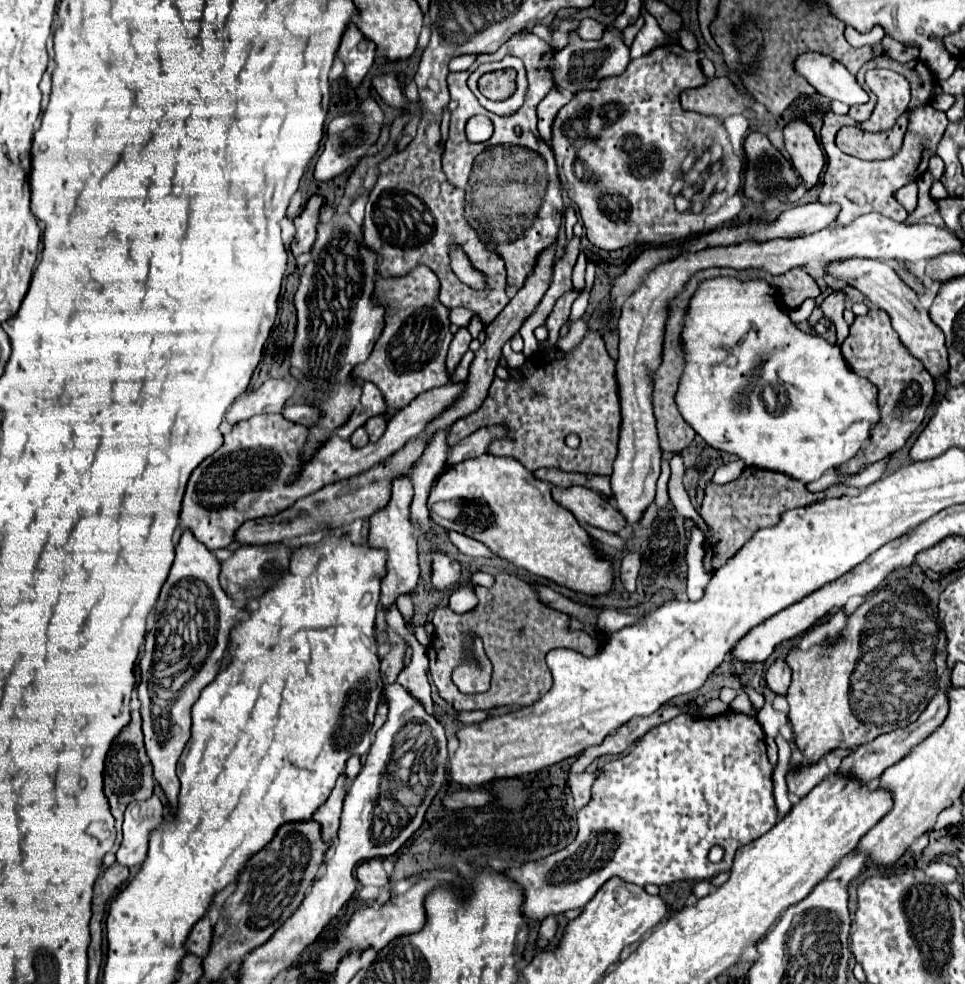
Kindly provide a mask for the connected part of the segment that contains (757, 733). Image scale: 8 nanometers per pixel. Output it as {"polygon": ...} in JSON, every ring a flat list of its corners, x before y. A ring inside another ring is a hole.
{"polygon":[[728,712,694,720,680,714,652,728,628,756,604,766,604,774,592,786,590,804,578,812,578,836,572,844,538,862,526,862,520,868,504,872,524,890,522,914,530,920,544,920,572,908,582,908,612,876,620,876,638,886,714,878,732,866,740,846,766,834,778,822,772,796,772,772,764,732,750,716],[714,844,726,850,718,864,708,860,708,850]]}

